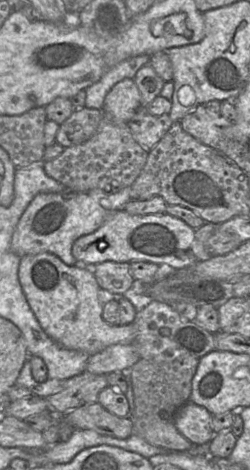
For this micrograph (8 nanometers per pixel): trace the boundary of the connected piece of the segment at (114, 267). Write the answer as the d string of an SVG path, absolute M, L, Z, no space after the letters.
M105 261L96 264L92 271L100 288L113 296L123 296L133 285L128 262Z

